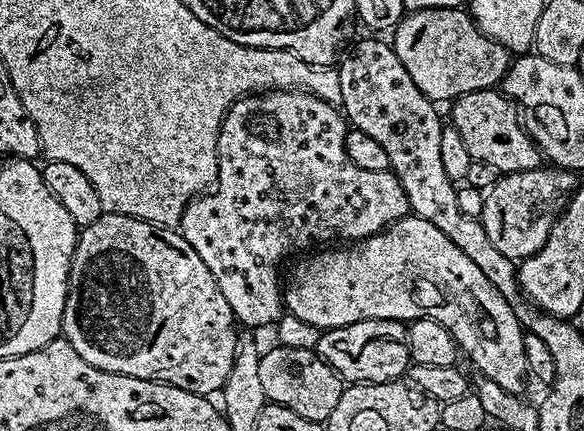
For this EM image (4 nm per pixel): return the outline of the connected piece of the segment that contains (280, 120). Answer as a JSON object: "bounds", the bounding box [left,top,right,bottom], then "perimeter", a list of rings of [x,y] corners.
{"bounds":[178,90,410,328],"perimeter":[[[269,90],[259,94],[249,94],[240,97],[230,106],[230,110],[224,116],[224,121],[218,134],[218,174],[216,183],[207,194],[201,194],[189,202],[184,208],[184,213],[178,225],[181,236],[194,246],[198,258],[206,262],[210,274],[214,274],[214,282],[218,282],[218,290],[230,302],[232,315],[241,325],[248,328],[264,328],[275,325],[281,316],[285,315],[284,288],[282,280],[280,284],[280,267],[287,256],[295,252],[308,254],[313,250],[323,249],[325,246],[336,246],[341,242],[359,242],[370,238],[374,234],[384,231],[395,220],[401,220],[409,215],[410,207],[406,190],[402,188],[402,182],[390,171],[375,172],[374,170],[360,169],[347,154],[347,136],[350,131],[348,120],[342,115],[341,109],[334,104],[327,104],[322,98],[312,96],[308,92],[299,90]]]}

